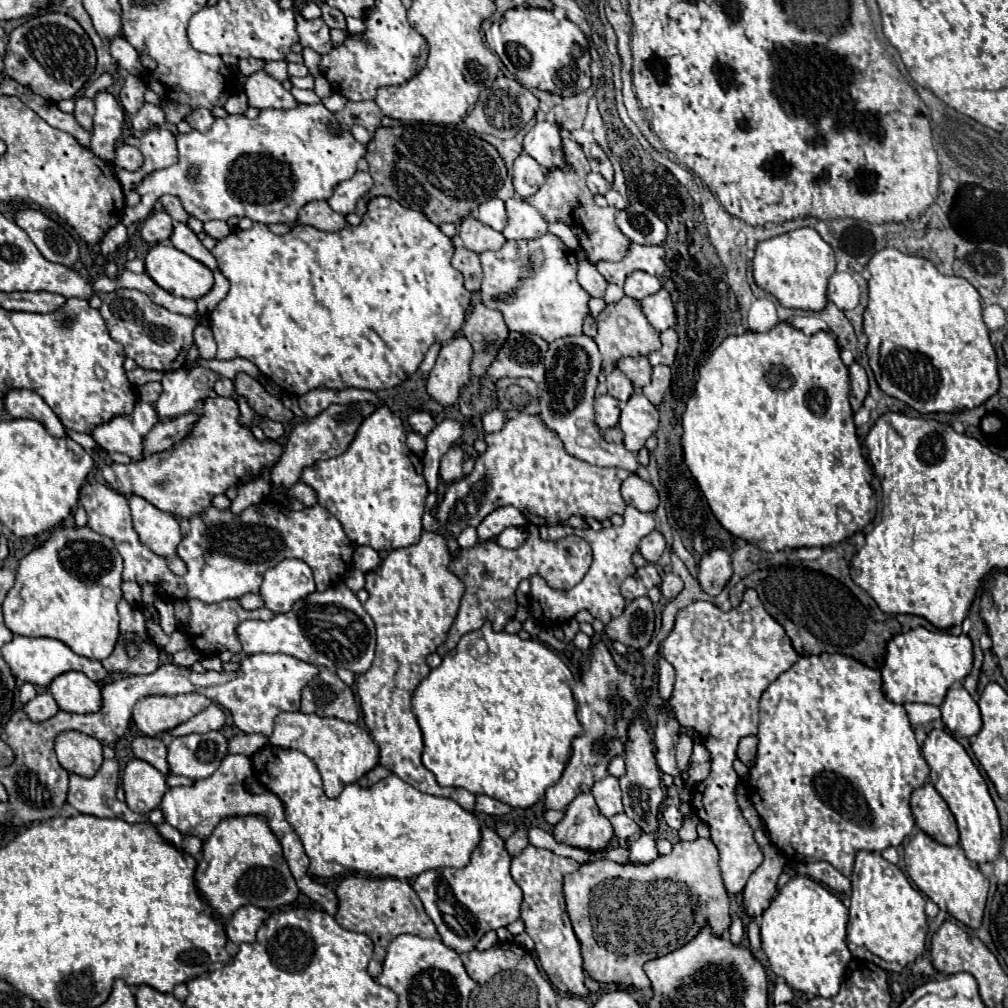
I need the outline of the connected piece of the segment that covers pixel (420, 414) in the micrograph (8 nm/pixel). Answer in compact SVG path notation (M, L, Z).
M416 411L416 413L412 413L410 415L410 419L408 419L408 423L410 423L410 427L412 427L412 431L416 431L418 435L422 435L422 437L428 437L428 433L434 429L434 419L432 419L432 415L428 413L428 411Z

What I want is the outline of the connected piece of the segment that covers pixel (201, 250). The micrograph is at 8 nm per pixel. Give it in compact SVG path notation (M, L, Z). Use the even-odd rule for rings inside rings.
M176 223L176 225L174 225L174 233L172 233L170 241L172 241L172 245L174 245L176 249L180 249L180 251L184 251L186 255L202 261L202 263L204 263L206 267L210 267L212 271L218 269L218 263L216 263L216 259L212 257L212 253L200 243L200 239L196 237L196 233L194 233L186 223Z

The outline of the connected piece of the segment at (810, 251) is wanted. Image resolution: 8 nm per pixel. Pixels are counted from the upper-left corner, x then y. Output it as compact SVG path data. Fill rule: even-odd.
M802 227L756 245L754 279L758 287L772 293L782 307L822 311L826 307L826 287L828 279L836 271L832 247L818 235L816 229Z

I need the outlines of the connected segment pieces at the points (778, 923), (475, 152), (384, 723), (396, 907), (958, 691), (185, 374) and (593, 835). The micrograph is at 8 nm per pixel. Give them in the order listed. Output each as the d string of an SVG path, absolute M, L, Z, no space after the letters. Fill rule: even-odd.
M794 875L778 891L760 919L762 947L772 971L784 977L792 989L834 997L840 989L844 969L852 959L846 947L846 923L848 909L830 889L806 875Z
M410 123L400 127L380 127L374 133L374 139L366 147L366 161L370 163L368 173L374 179L374 187L358 201L356 213L364 215L366 205L370 199L386 195L396 201L400 201L404 207L420 209L434 225L442 223L454 223L458 225L464 217L470 215L472 209L476 209L480 203L476 199L492 199L498 191L498 187L506 179L506 165L498 151L486 143L484 139L458 131L454 127L446 125L432 125L432 123Z
M424 531L416 545L392 551L366 575L366 591L370 597L364 603L364 609L376 623L378 641L374 663L366 673L358 675L356 687L364 723L380 751L380 765L388 767L422 793L450 797L472 811L476 807L474 794L466 789L440 787L434 773L422 765L422 733L410 705L416 685L430 673L426 657L446 641L464 595L464 585L448 571L448 563L450 551L446 539L440 533Z
M348 875L338 885L336 895L338 895L338 911L334 917L338 925L348 931L364 933L374 941L374 957L368 965L368 973L372 977L378 977L382 973L386 949L394 937L402 933L412 933L420 937L438 937L432 919L426 915L420 899L416 899L414 889L404 879L394 879L394 877L374 879L374 877Z
M954 685L940 705L946 729L956 737L974 737L982 729L978 703L962 685Z
M204 367L164 373L162 395L154 403L160 419L172 419L198 409L216 381L218 373Z
M590 793L578 795L564 811L564 819L556 823L552 831L554 839L572 845L576 849L588 849L590 853L602 853L610 847L614 829L606 819Z

